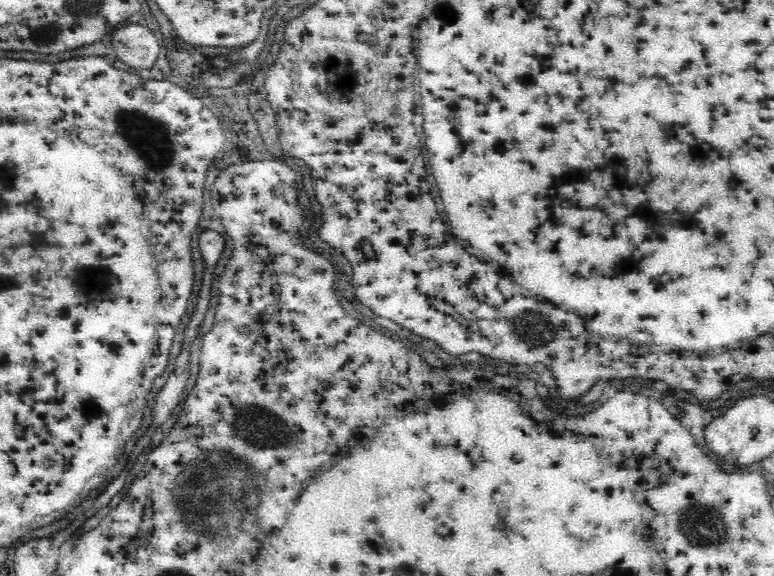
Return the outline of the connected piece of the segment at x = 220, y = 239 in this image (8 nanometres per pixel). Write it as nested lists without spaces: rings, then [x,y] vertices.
[[[206,230],[200,236],[200,250],[202,250],[202,256],[204,256],[204,262],[206,262],[206,272],[204,272],[204,284],[202,284],[202,294],[198,298],[198,306],[208,306],[216,262],[220,260],[220,256],[224,252],[224,236],[220,236],[218,232]]]

